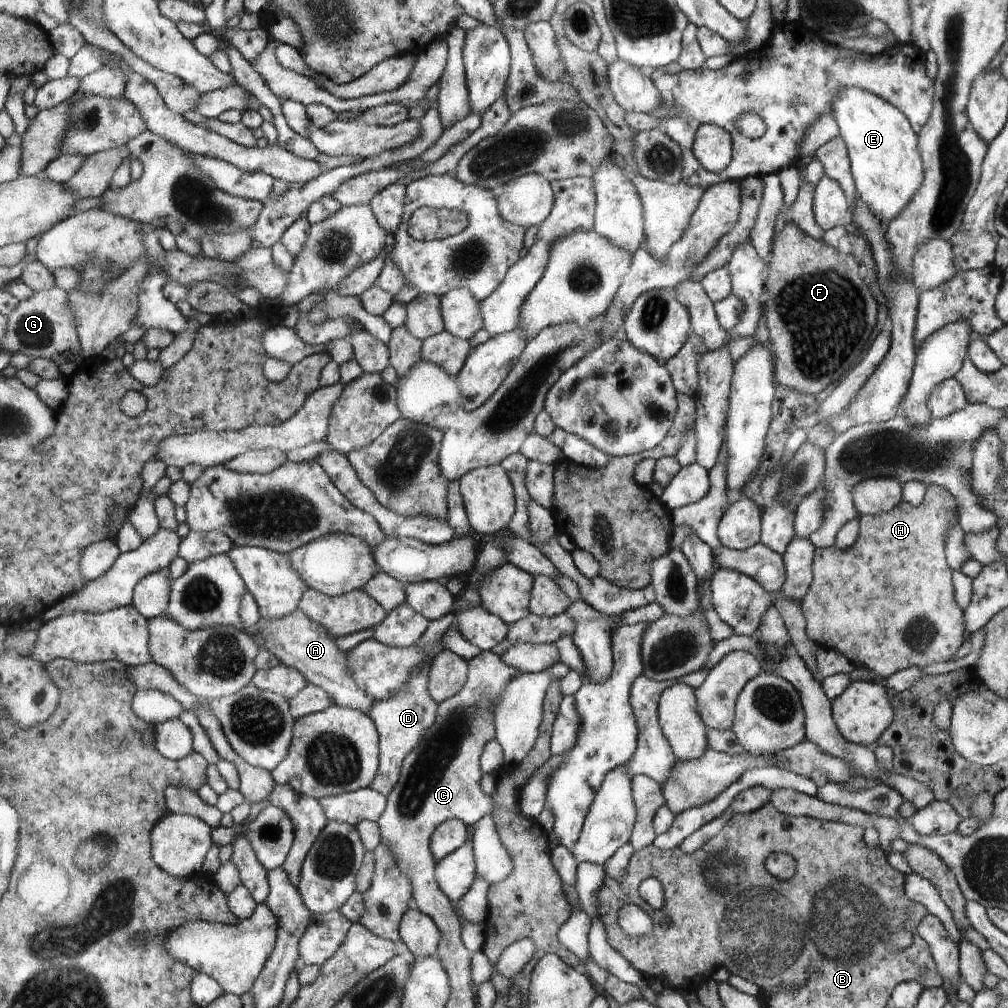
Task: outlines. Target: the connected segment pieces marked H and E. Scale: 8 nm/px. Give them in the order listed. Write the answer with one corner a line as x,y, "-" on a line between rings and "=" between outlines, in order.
926,486
925,494
919,506
909,506
899,501
891,510
877,515
857,515
858,537
855,542
846,549
837,548
835,545
829,548
814,548
811,562
812,579
805,596
801,599
801,614
805,618
805,634
815,645
839,651
855,667
863,667
867,671
874,672
881,678
887,678
896,671
917,666
919,668
937,662
947,662
955,656
957,648
963,640
963,615
961,609
956,605
954,599
954,588
952,585
952,570
945,560
945,548
943,540
949,530
949,522
958,522
957,504
953,496
940,486
=
841,88
831,100
830,115
845,144
859,200
881,224
888,223
907,206
923,180
916,134
897,108
861,88

